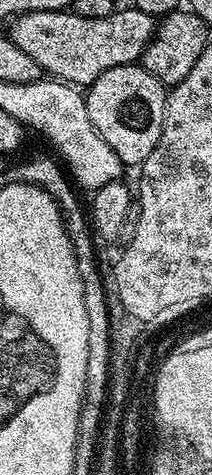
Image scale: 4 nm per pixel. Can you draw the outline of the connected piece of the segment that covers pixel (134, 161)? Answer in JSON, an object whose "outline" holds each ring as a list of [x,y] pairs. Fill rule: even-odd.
{"outline":[[[140,64],[115,66],[102,72],[102,76],[98,76],[98,80],[94,80],[84,94],[90,123],[97,130],[98,136],[117,153],[124,164],[129,167],[132,165],[132,168],[139,167],[140,163],[146,160],[146,156],[150,156],[150,152],[154,152],[154,148],[158,144],[158,136],[162,136],[165,97],[166,88],[163,84],[154,76],[150,76],[150,72],[146,72],[143,65]]]}

